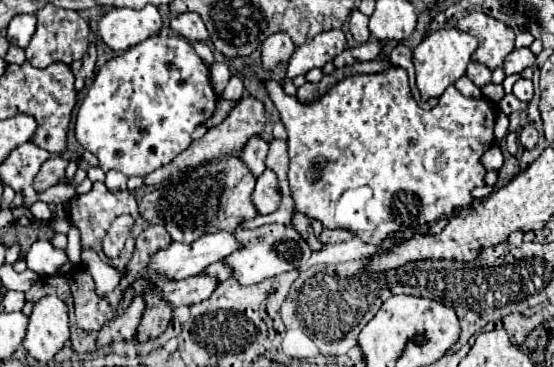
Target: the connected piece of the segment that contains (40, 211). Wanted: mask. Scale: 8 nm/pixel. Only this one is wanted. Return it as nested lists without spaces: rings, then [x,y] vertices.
[[[35,201],[29,209],[31,209],[33,217],[37,217],[37,219],[43,219],[43,221],[51,219],[51,209],[49,209],[49,205],[43,203],[43,201]]]

